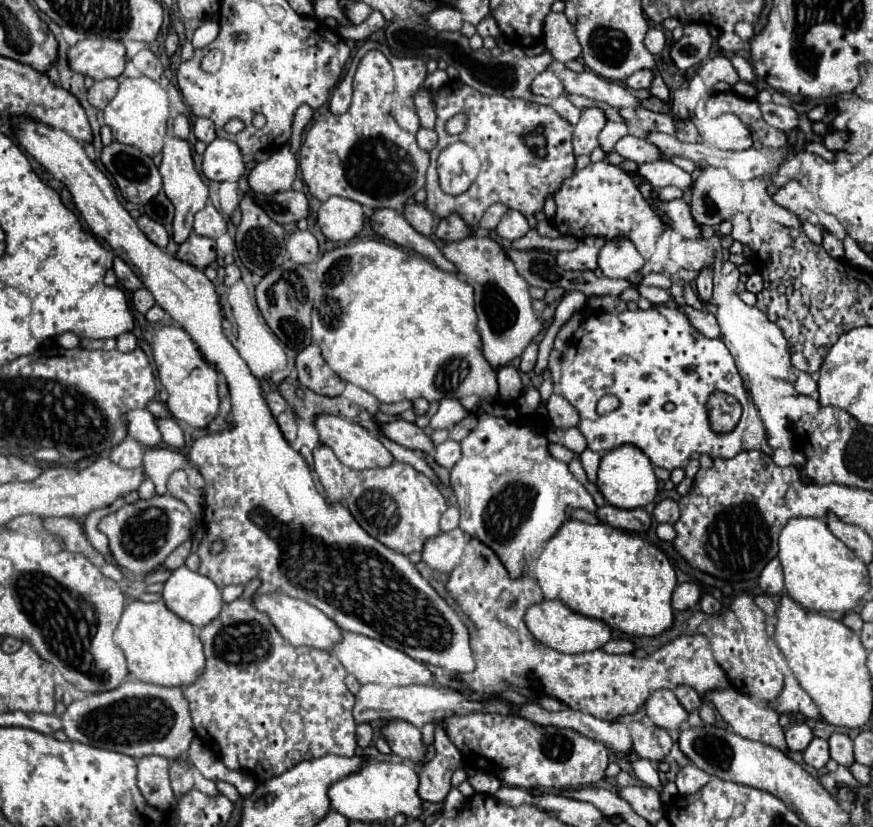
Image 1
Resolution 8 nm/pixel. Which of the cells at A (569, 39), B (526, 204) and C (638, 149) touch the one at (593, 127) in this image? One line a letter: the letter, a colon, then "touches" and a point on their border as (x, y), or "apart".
A: apart
B: touches (571, 142)
C: apart

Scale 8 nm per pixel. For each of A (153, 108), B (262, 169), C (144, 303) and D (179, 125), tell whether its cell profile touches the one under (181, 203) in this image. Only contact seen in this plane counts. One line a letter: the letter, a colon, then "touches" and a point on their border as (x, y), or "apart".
A: touches (163, 145)
B: apart
C: apart
D: touches (176, 137)

